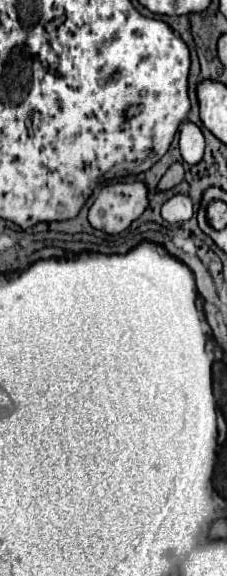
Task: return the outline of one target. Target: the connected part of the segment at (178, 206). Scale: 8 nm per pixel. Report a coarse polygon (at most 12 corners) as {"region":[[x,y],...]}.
{"region":[[175,195],[161,207],[167,223],[183,223],[193,217],[187,195]]}

